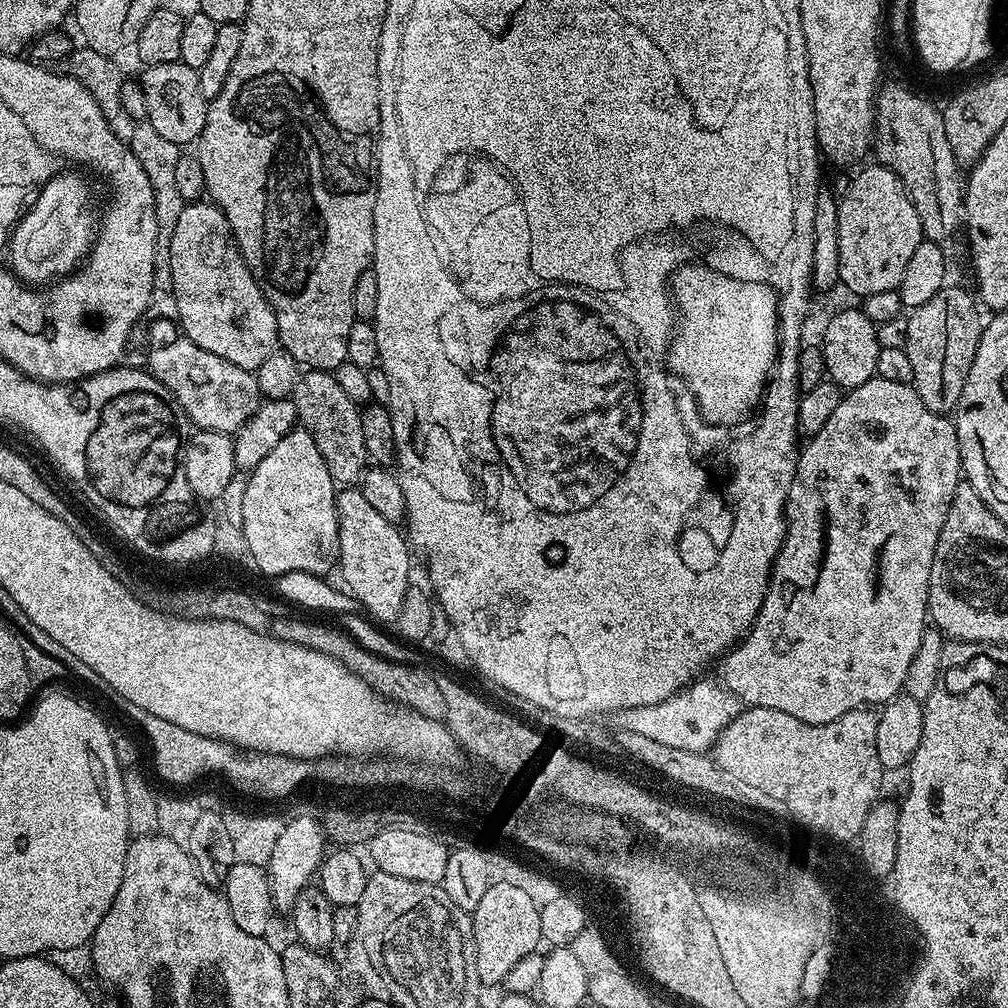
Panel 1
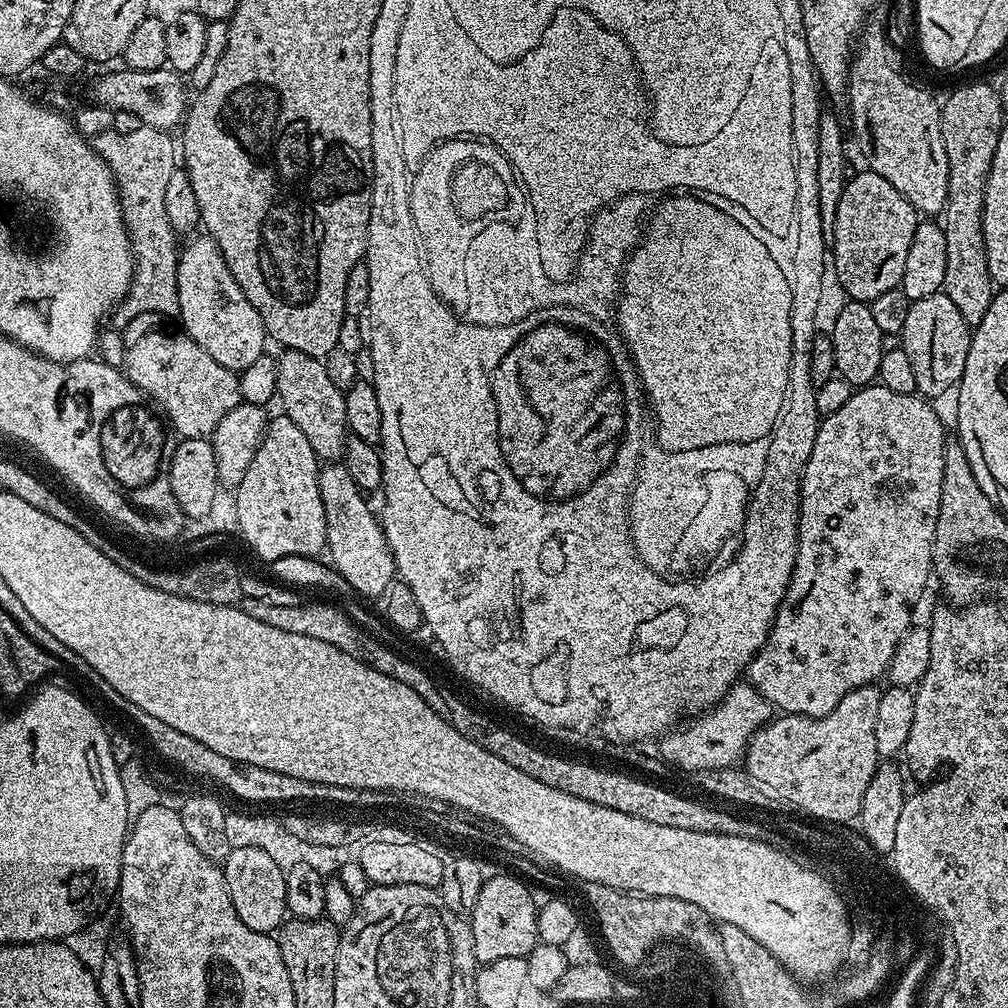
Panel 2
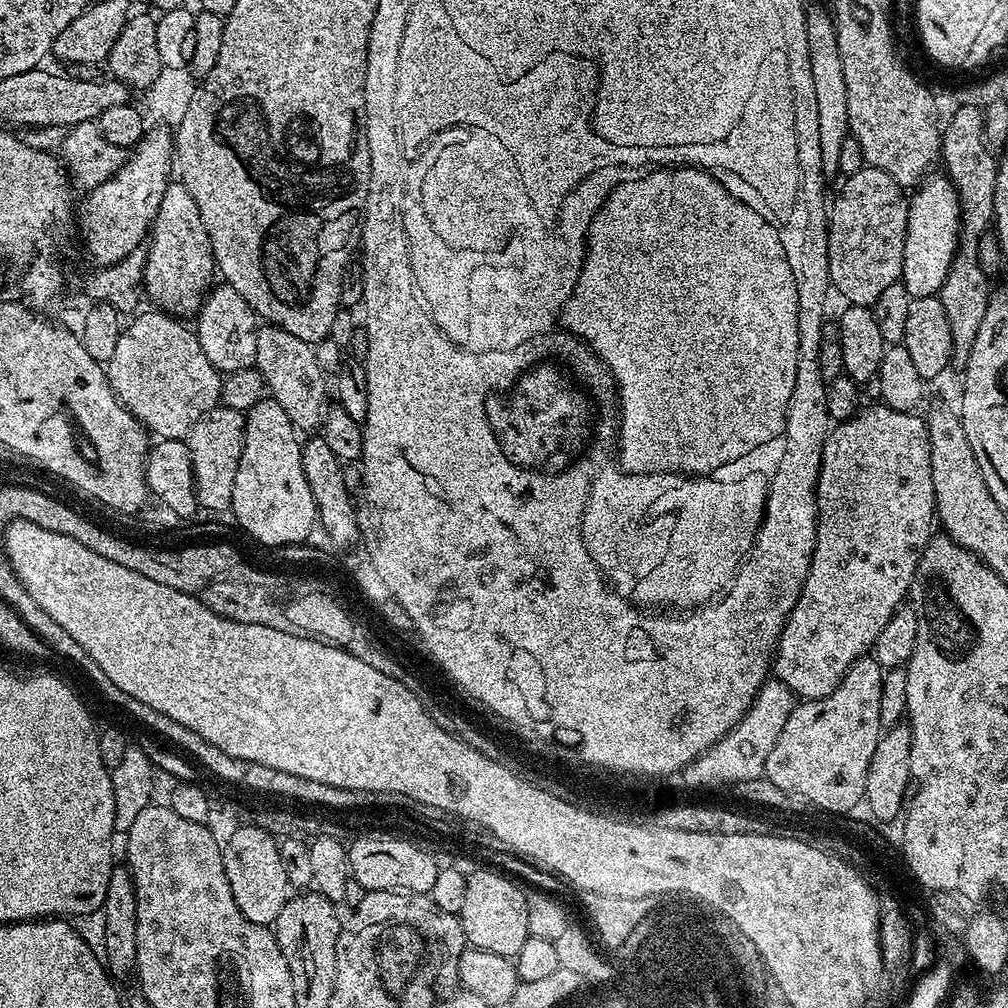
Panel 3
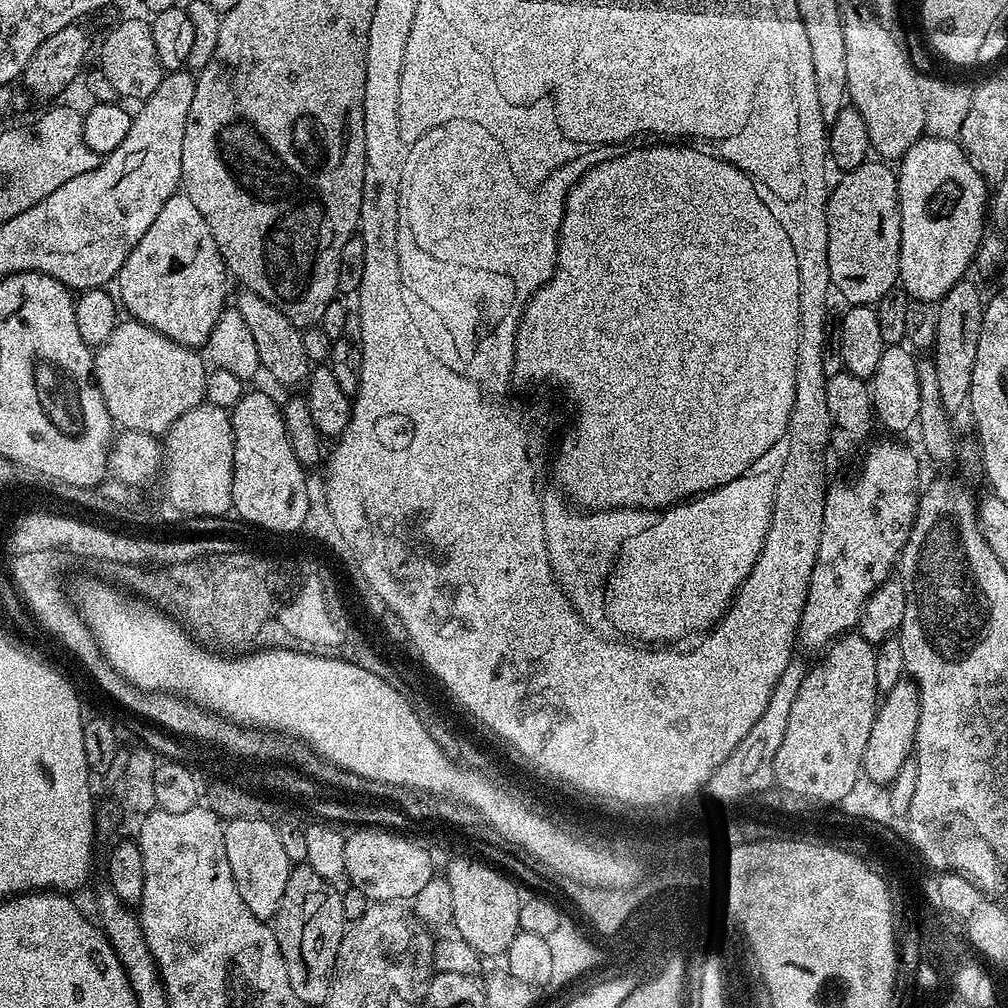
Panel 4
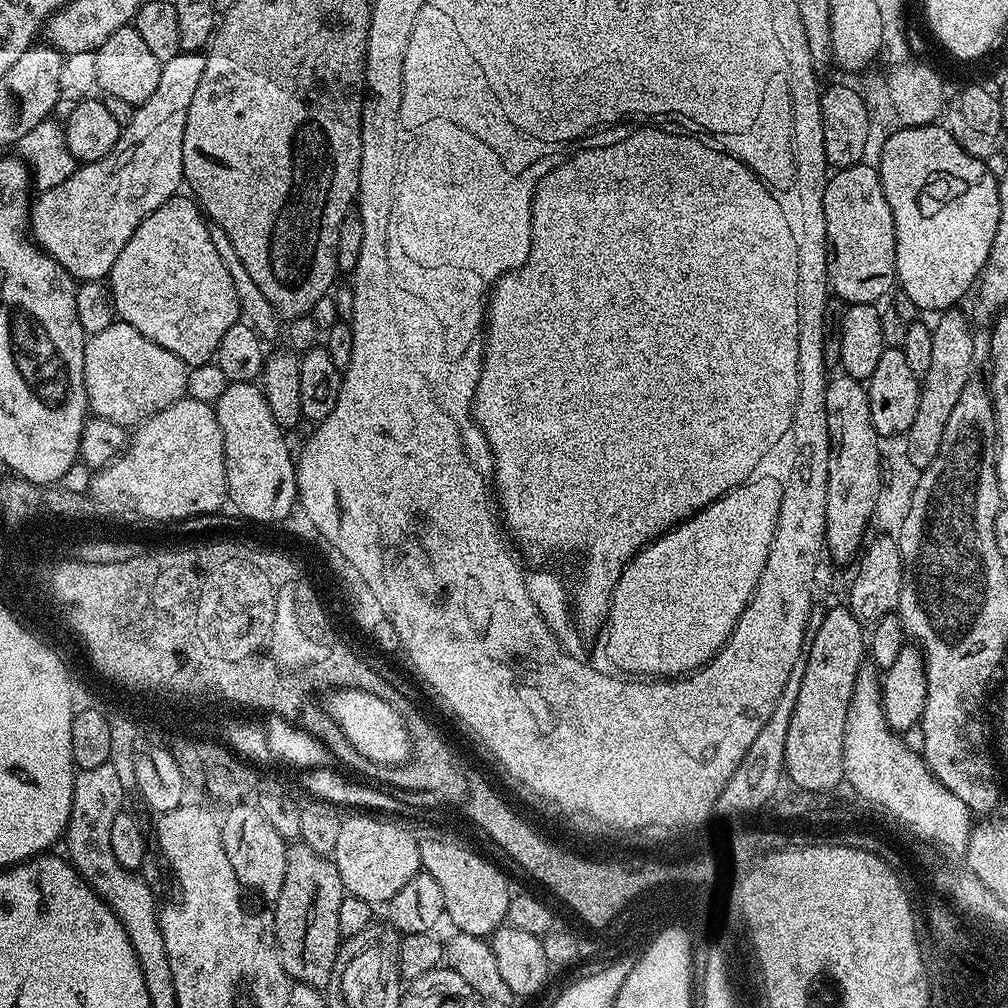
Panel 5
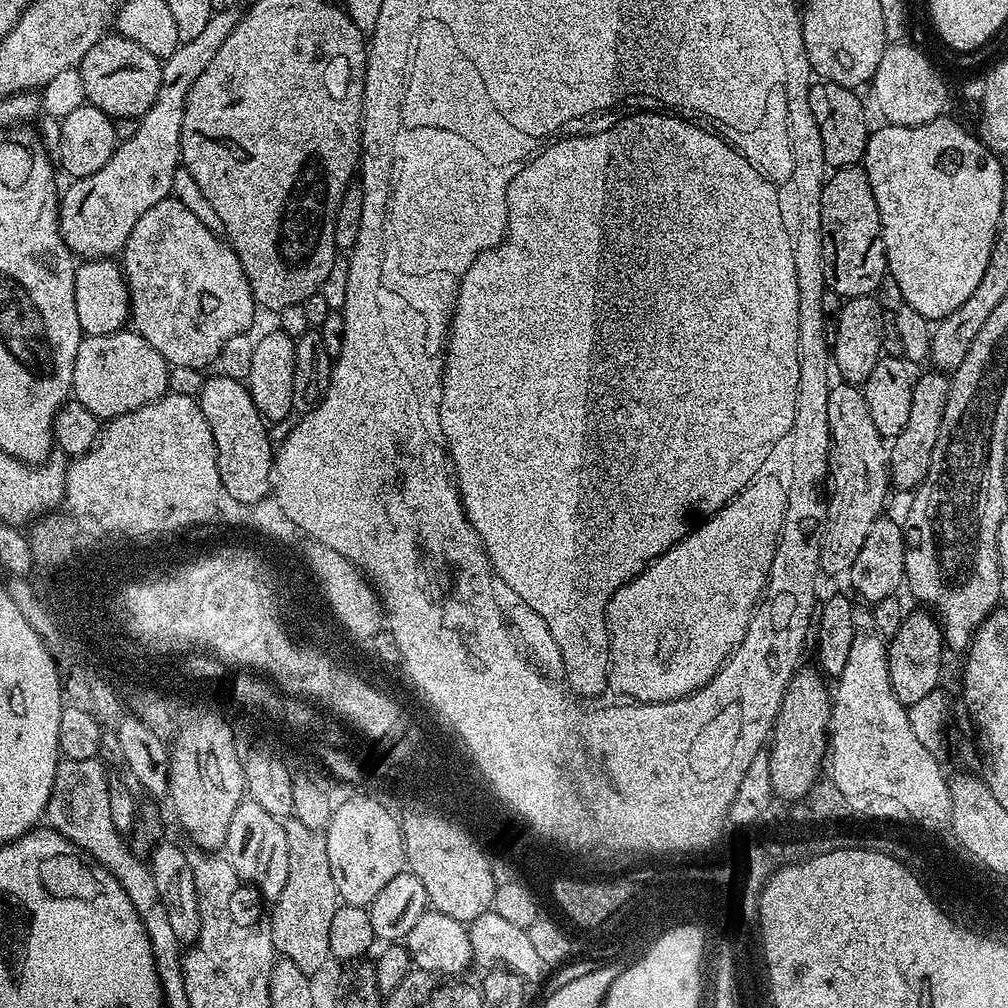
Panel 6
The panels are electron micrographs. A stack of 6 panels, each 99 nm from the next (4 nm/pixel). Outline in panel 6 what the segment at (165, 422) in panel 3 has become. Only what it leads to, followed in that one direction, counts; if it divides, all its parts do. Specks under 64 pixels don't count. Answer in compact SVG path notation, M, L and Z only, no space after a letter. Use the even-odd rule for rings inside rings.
M134 330L84 336L74 357L72 396L82 402L90 414L107 422L162 399L168 392L169 367L162 354Z

